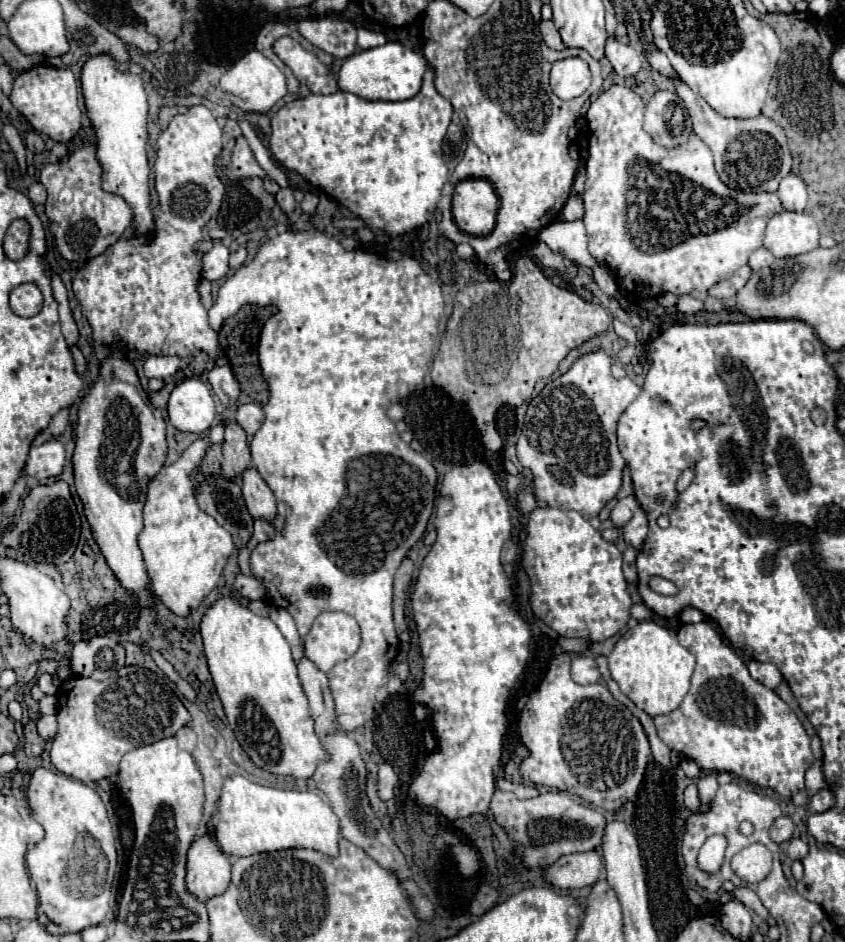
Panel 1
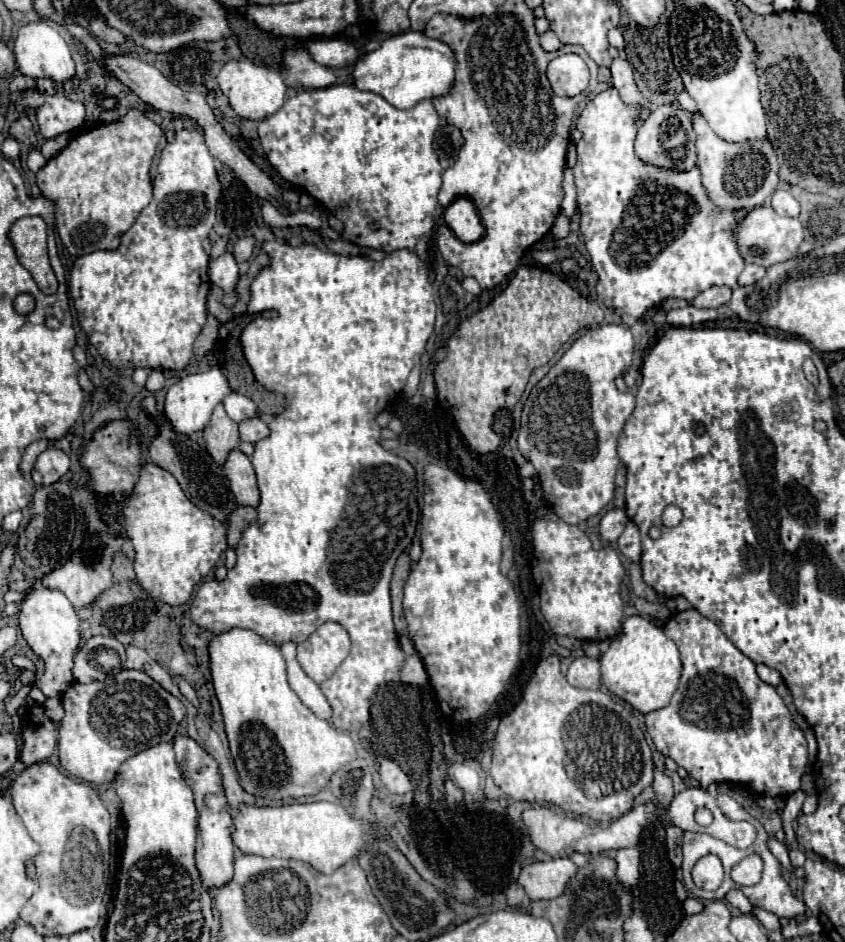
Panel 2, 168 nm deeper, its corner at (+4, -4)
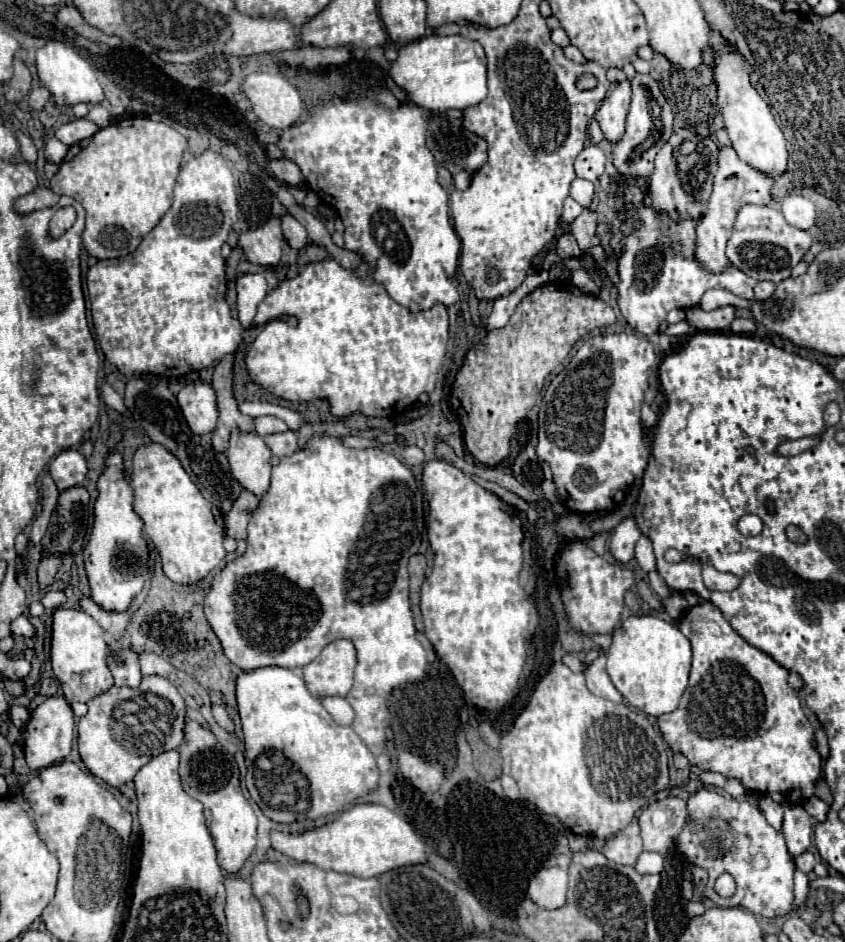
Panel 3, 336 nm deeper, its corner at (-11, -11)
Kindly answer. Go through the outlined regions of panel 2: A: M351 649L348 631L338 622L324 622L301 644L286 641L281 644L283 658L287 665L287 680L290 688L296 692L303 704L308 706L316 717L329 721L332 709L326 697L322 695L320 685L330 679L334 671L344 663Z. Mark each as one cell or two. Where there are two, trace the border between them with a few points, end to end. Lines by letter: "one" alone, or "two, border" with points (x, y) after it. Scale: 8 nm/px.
A: two, border (297, 644), (296, 659), (299, 665), (318, 685)

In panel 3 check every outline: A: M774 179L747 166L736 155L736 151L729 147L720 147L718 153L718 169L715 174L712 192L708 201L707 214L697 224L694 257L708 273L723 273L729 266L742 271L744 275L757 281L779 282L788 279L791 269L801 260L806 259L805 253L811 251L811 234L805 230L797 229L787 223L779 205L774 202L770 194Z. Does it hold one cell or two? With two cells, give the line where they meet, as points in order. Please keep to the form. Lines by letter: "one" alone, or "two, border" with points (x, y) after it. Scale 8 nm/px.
A: two, border (774, 202), (766, 204), (744, 203), (735, 212), (725, 246), (725, 255), (730, 265)

